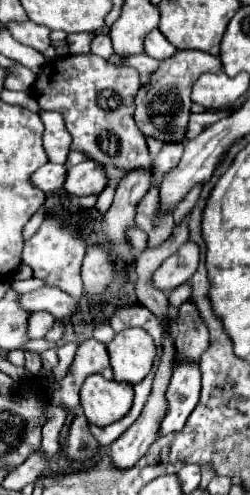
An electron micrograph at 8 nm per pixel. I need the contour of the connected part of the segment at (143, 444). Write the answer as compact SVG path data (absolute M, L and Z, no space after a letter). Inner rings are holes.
M165 332L163 334L163 356L161 356L161 364L159 364L159 370L155 374L155 380L153 380L151 396L149 396L149 400L147 400L141 416L137 418L137 422L110 446L112 463L118 469L127 470L127 468L133 468L137 464L137 460L143 458L147 454L149 446L157 440L155 428L159 428L159 416L163 416L163 412L167 412L167 402L163 398L163 390L167 390L167 380L171 378L171 372L173 372L173 368L171 368L171 352L175 352L173 350L173 338L167 340L167 332Z

